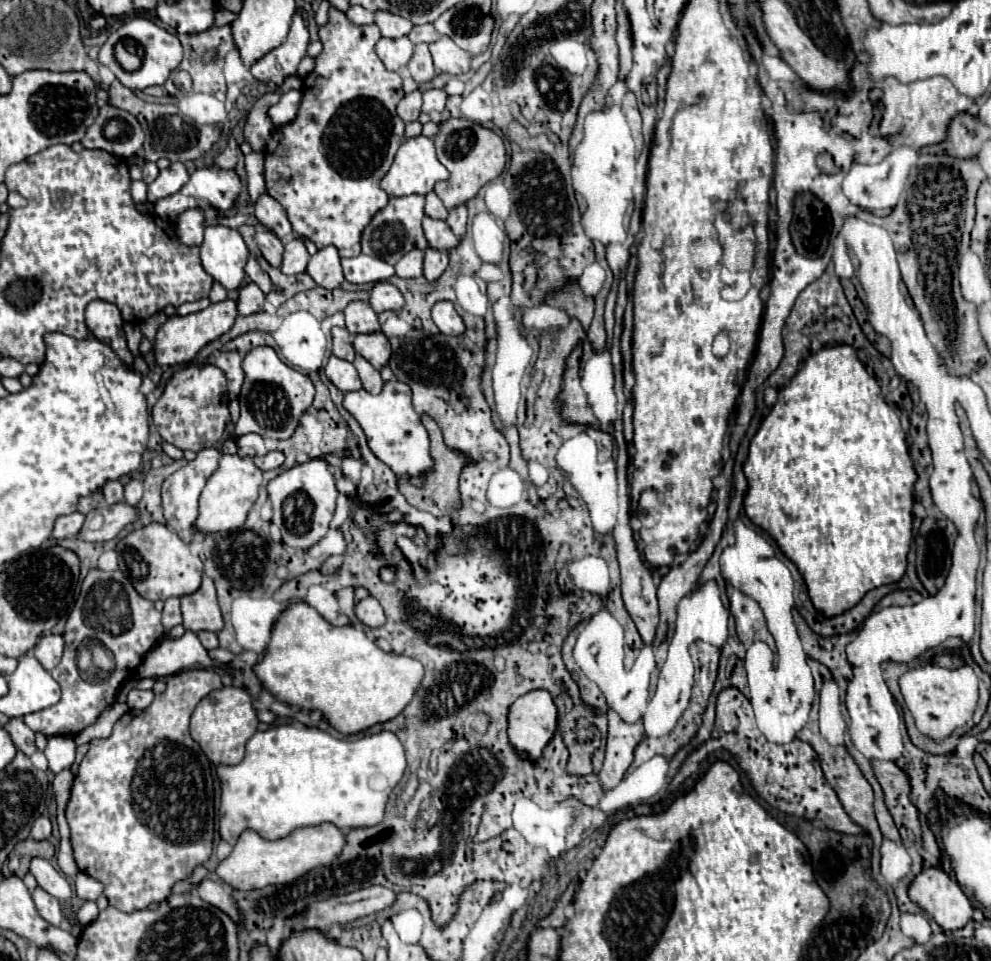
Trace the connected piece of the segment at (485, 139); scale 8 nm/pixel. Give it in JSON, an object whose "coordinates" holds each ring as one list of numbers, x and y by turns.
{"coordinates":[[447,119,439,125,439,133,433,137,437,159,449,169,451,177,447,181,439,181,435,185,437,197,443,201,447,209,461,205,477,195,477,191,497,179,501,171,505,169,505,145,499,135,495,135,491,129,485,129,473,121,467,119]]}

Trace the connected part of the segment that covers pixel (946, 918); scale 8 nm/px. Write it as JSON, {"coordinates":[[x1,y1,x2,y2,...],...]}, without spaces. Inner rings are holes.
{"coordinates":[[925,867,919,873,919,877,913,879,909,887,909,897,945,931,963,929,973,917,973,905,961,891,961,887,943,869,937,869,937,867]]}

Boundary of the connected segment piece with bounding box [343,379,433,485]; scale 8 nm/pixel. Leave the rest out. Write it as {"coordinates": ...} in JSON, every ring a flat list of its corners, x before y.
{"coordinates":[[397,379,385,381,381,393,377,395,365,389,345,393,343,407,357,419,357,423,365,431,371,451,385,465,389,465,397,477,409,473,415,485,423,483,423,473,433,467,433,459,429,453,429,435,411,405,411,389,407,383,401,383]]}

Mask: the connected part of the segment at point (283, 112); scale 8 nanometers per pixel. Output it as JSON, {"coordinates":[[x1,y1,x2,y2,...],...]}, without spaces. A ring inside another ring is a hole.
{"coordinates":[[287,91,279,103,271,105,267,111,267,117,273,121,275,127,283,127,295,121,297,109,299,109,299,101,301,101,301,91]]}

